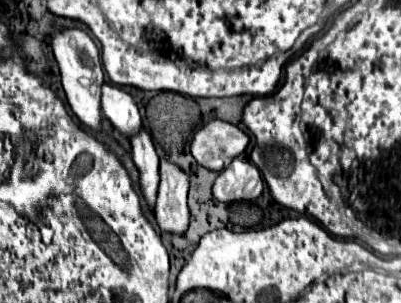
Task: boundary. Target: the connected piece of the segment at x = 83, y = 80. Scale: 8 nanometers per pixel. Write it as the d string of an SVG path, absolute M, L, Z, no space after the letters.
M67 27L67 29L53 29L49 33L51 37L51 49L57 59L59 71L61 71L61 83L67 95L67 101L73 109L73 113L79 117L83 125L89 129L99 131L101 129L101 105L99 105L99 85L103 83L103 67L101 57L95 41L79 27Z

